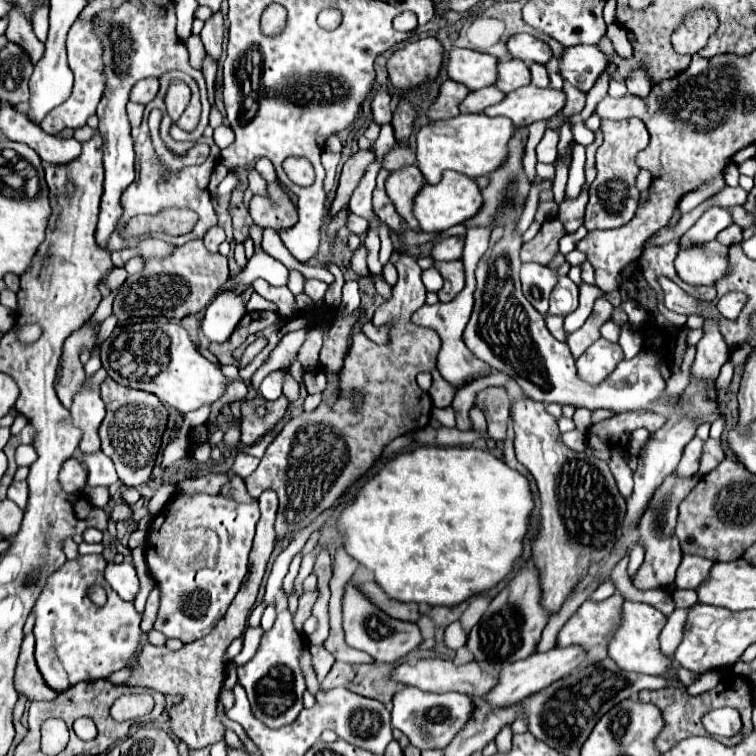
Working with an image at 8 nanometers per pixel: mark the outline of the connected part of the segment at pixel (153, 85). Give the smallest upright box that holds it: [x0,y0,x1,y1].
[131,77,159,105]

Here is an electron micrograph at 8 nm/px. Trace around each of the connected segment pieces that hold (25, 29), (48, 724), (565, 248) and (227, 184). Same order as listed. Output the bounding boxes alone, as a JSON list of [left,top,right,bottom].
[[5,3,43,63],[41,719,69,755],[559,227,587,253],[217,171,239,197]]

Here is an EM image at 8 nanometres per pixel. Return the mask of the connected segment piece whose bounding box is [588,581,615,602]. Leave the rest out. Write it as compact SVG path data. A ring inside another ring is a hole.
M606 581L598 586L598 588L589 596L588 600L591 601L602 601L609 598L615 592L615 586L610 582Z

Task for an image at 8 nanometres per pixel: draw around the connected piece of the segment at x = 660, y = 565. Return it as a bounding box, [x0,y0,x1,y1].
[631,475,699,593]

